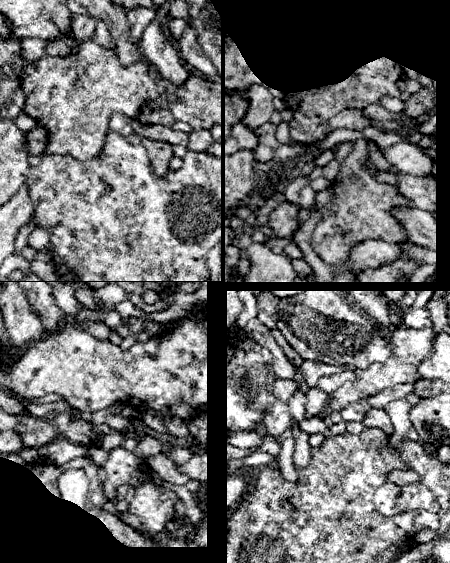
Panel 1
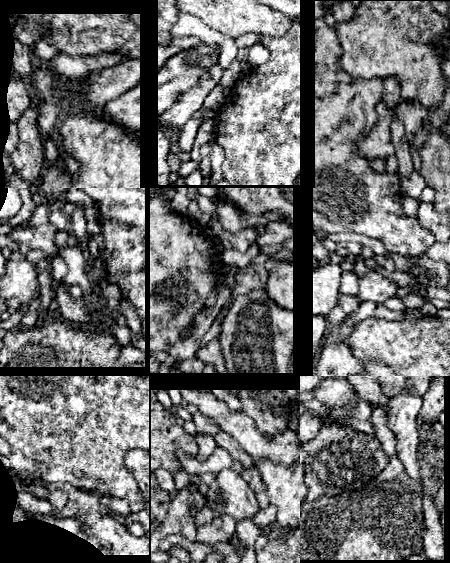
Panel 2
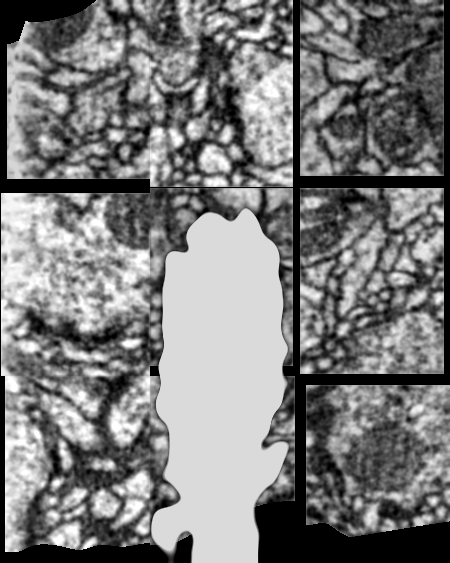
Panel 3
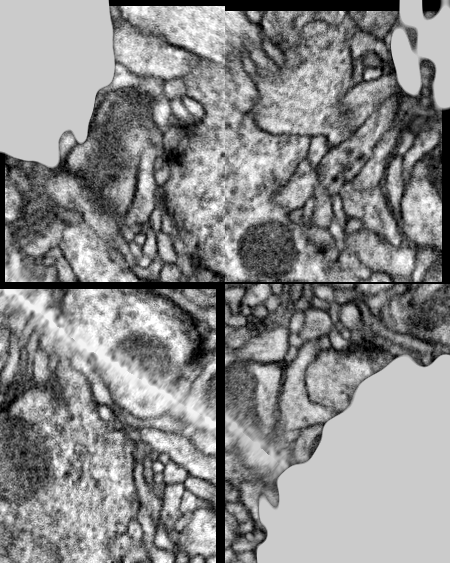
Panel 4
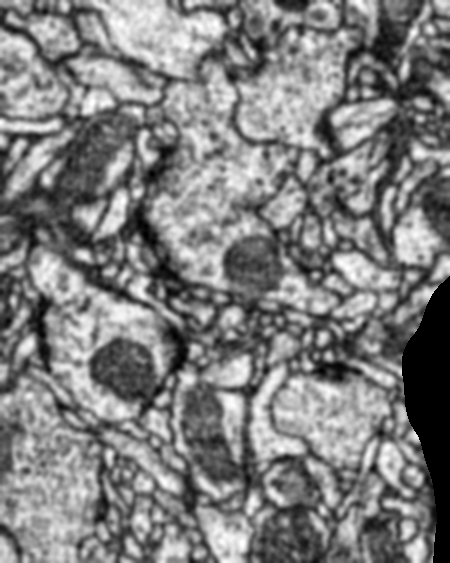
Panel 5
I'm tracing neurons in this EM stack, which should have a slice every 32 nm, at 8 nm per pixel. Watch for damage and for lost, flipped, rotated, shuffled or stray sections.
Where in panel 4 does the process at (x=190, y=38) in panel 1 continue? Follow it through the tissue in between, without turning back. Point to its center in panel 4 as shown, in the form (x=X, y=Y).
(x=395, y=182)

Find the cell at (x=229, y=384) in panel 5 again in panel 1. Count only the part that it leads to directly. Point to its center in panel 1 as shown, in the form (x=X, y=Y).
(x=271, y=271)

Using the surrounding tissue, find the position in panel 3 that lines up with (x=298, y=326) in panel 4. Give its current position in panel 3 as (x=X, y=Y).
(x=219, y=182)

